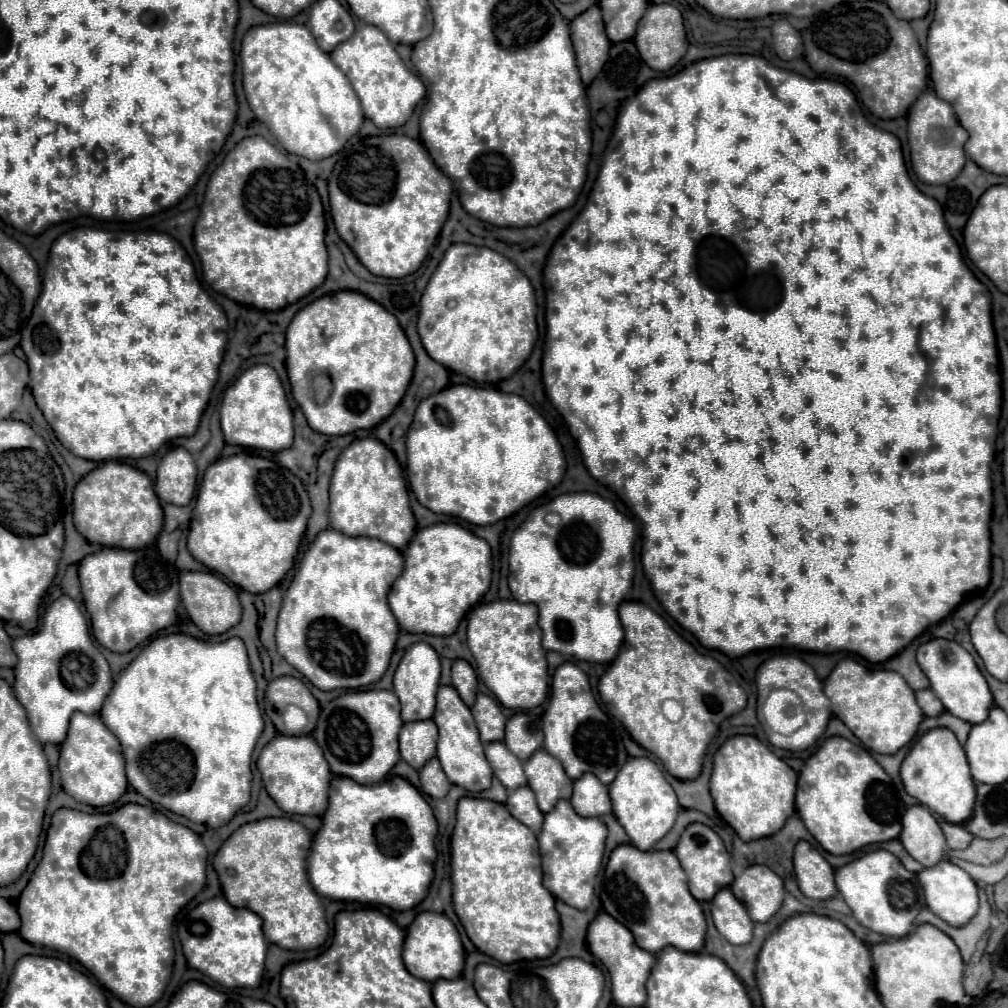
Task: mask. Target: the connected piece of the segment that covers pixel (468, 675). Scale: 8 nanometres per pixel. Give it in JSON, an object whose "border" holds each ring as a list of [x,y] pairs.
{"border":[[[454,660],[452,664],[452,686],[458,690],[466,706],[474,704],[476,698],[476,672],[466,660]]]}

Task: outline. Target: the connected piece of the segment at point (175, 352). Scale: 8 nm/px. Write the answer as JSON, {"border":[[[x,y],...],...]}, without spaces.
{"border":[[[76,228],[62,234],[50,250],[40,298],[34,304],[28,326],[22,330],[22,350],[30,368],[30,390],[48,424],[54,428],[58,440],[74,454],[86,460],[102,462],[116,458],[142,458],[154,454],[166,440],[178,436],[192,436],[198,420],[208,404],[210,392],[218,380],[218,366],[224,356],[228,338],[228,320],[220,304],[216,304],[200,286],[194,266],[178,240],[162,232],[130,232],[114,236],[110,231],[94,228]]]}

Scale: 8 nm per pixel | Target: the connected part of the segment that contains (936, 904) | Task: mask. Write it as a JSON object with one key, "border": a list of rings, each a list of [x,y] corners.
{"border":[[[942,860],[942,862],[938,862],[938,866],[924,868],[922,872],[918,872],[918,882],[922,882],[922,888],[924,888],[926,906],[936,916],[946,920],[948,924],[964,926],[976,914],[976,910],[978,910],[978,886],[960,866],[952,864],[950,860]]]}

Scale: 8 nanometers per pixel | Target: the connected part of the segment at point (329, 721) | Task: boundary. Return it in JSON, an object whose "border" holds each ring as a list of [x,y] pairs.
{"border":[[[358,690],[328,702],[320,712],[312,736],[320,744],[332,774],[348,776],[362,784],[374,784],[384,780],[400,758],[398,734],[402,724],[400,702],[392,690]]]}

